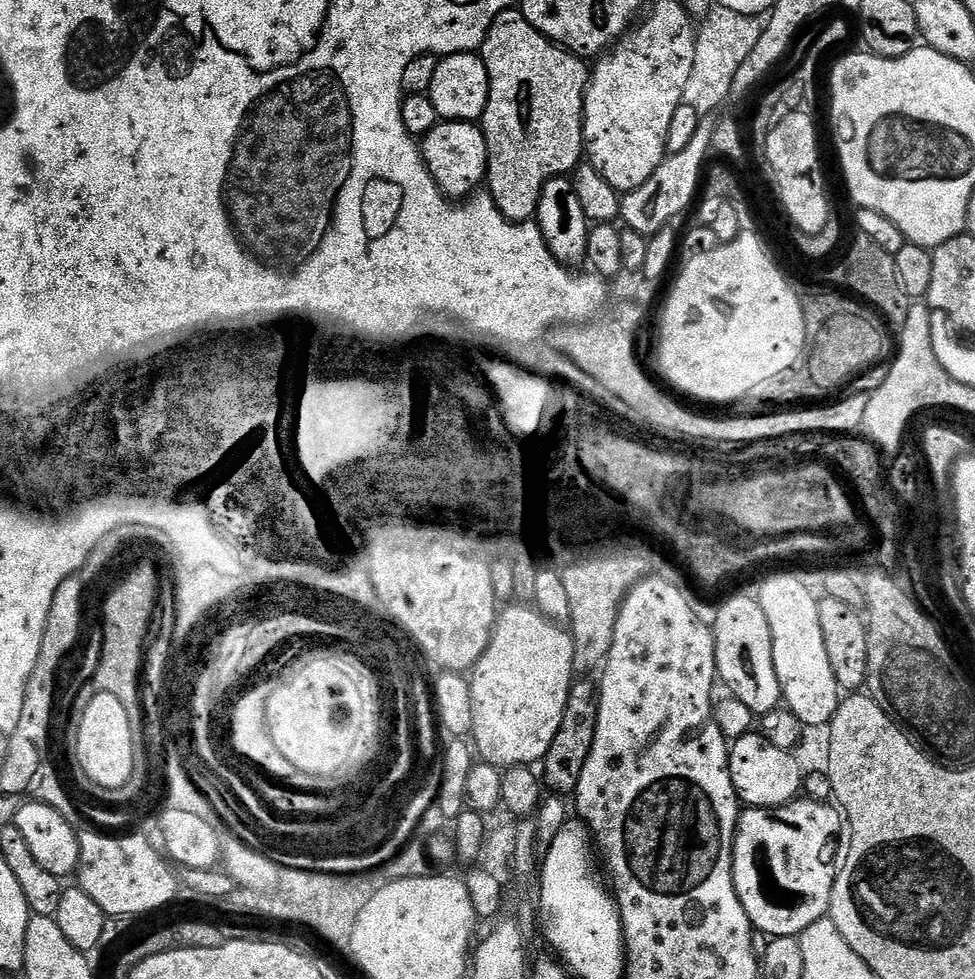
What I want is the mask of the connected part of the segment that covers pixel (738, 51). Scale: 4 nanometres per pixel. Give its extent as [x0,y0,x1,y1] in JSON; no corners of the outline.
[683,2,772,115]

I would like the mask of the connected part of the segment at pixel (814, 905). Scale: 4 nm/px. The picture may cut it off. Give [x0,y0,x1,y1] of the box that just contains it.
[732,798,844,938]

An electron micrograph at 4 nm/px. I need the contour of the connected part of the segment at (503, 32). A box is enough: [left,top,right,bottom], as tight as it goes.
[478,10,590,222]

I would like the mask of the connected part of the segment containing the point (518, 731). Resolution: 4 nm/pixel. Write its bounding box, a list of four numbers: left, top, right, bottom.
[470,606,574,770]

